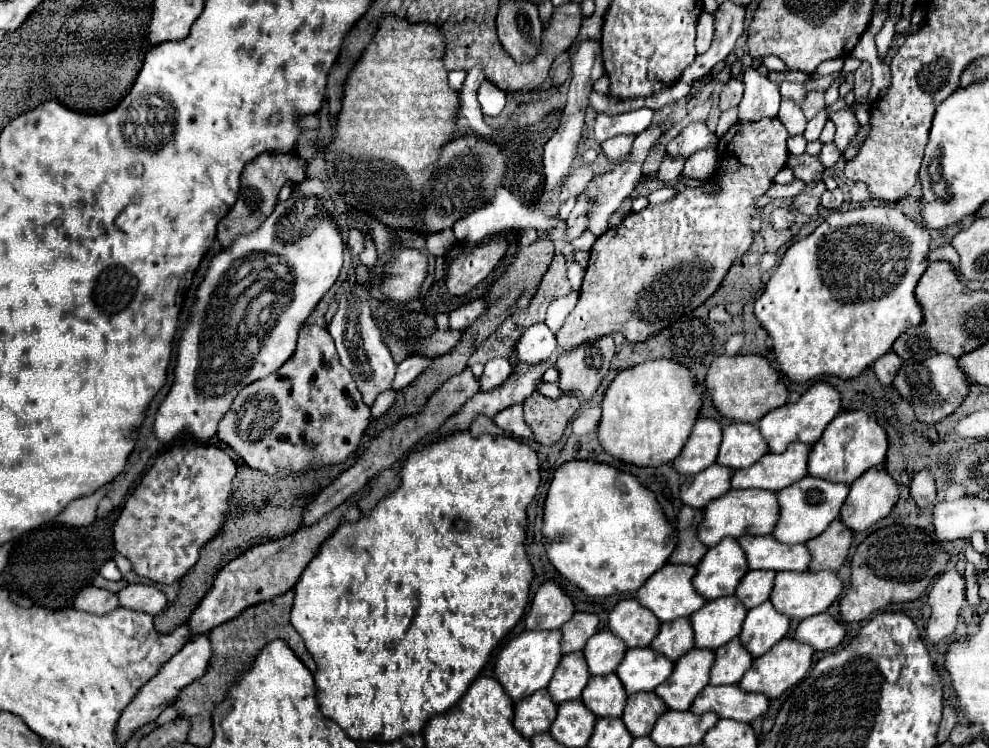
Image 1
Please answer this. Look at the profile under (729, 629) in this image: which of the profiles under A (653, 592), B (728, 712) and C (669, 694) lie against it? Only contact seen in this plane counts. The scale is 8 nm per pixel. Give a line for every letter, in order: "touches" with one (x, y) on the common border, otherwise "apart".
A: touches (698, 609)
B: apart
C: touches (705, 648)

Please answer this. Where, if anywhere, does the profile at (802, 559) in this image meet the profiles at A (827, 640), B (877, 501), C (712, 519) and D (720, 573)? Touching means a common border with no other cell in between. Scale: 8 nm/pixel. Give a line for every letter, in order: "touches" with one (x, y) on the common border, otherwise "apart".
A: apart
B: apart
C: touches (755, 534)
D: touches (744, 554)

